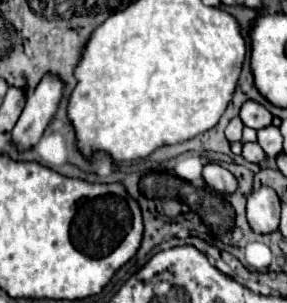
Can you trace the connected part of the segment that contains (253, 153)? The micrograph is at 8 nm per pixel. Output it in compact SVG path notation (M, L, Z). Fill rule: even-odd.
M243 142L243 152L241 152L241 156L243 156L247 162L255 162L255 164L259 164L259 162L265 158L263 148L261 148L257 142Z

